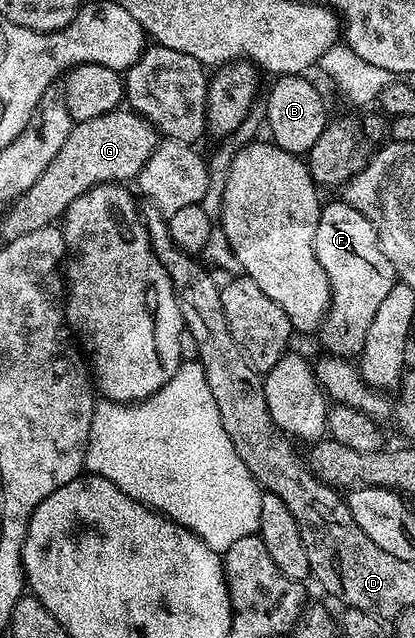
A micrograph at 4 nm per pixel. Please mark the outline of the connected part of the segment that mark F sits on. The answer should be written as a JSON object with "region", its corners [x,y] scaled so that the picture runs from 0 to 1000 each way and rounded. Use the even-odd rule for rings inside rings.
{"region":[[[827,313],[793,323],[788,318],[773,328],[752,387],[766,401],[766,414],[776,414],[790,428],[800,453],[800,472],[790,476],[766,528],[793,556],[827,564],[855,563],[882,539],[882,519],[920,478],[920,469],[959,439],[954,428],[940,408],[930,408],[930,395],[920,395],[911,382],[896,346]]]}

